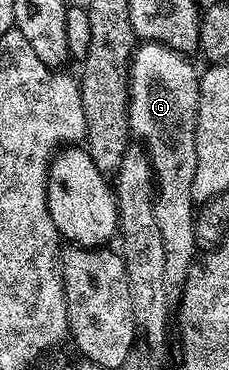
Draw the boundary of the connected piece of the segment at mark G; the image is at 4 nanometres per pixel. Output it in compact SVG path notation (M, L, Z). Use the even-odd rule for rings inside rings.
M139 42L130 58L130 134L145 148L150 167L154 171L156 190L154 213L156 225L160 228L160 241L164 241L164 285L166 296L177 301L182 296L182 286L188 277L190 267L196 258L196 237L194 217L196 204L192 197L192 181L196 173L196 129L198 128L198 85L199 72L189 63L187 56L171 47L159 43Z

